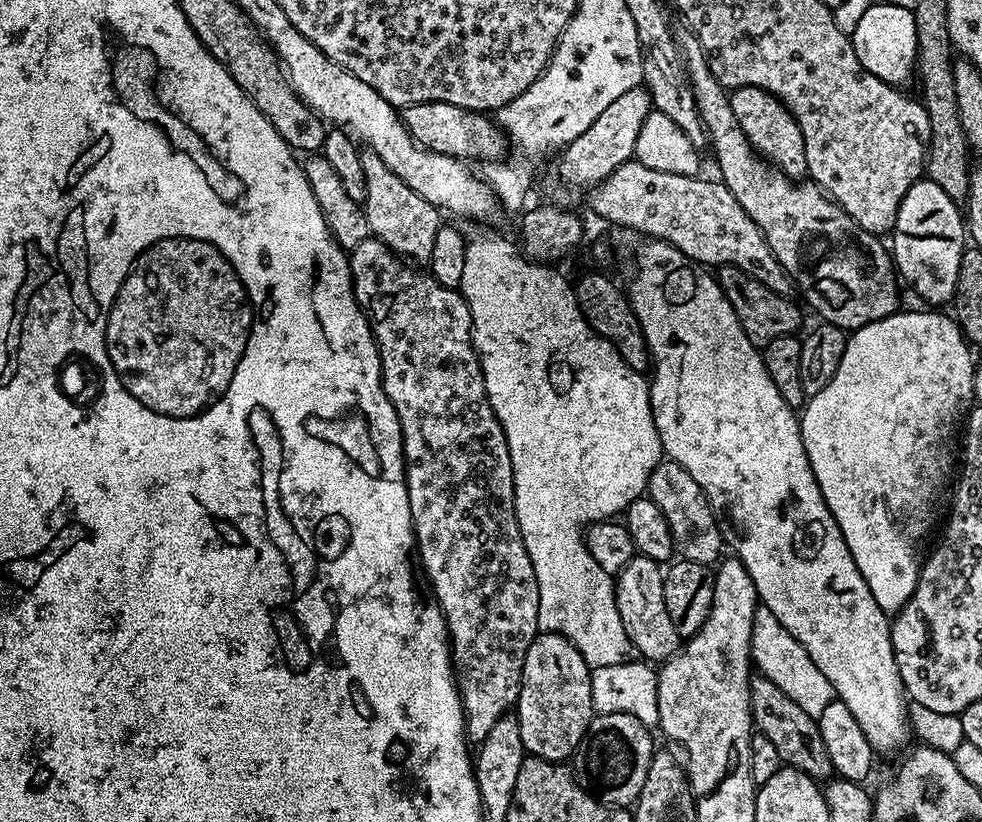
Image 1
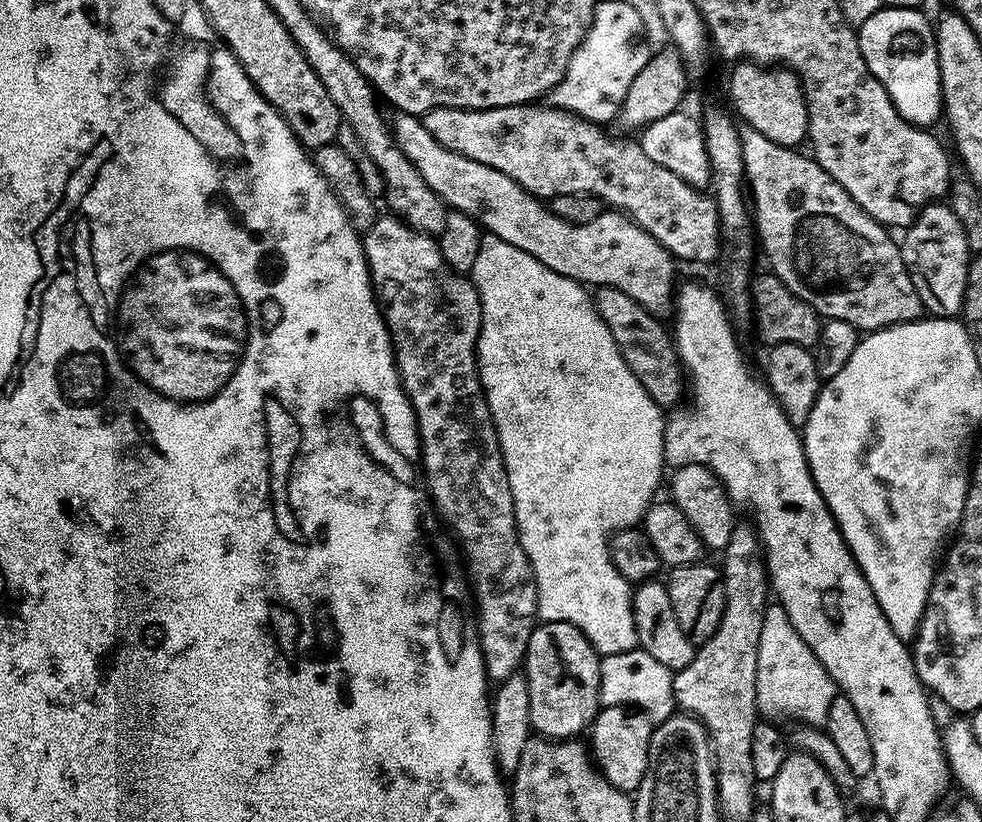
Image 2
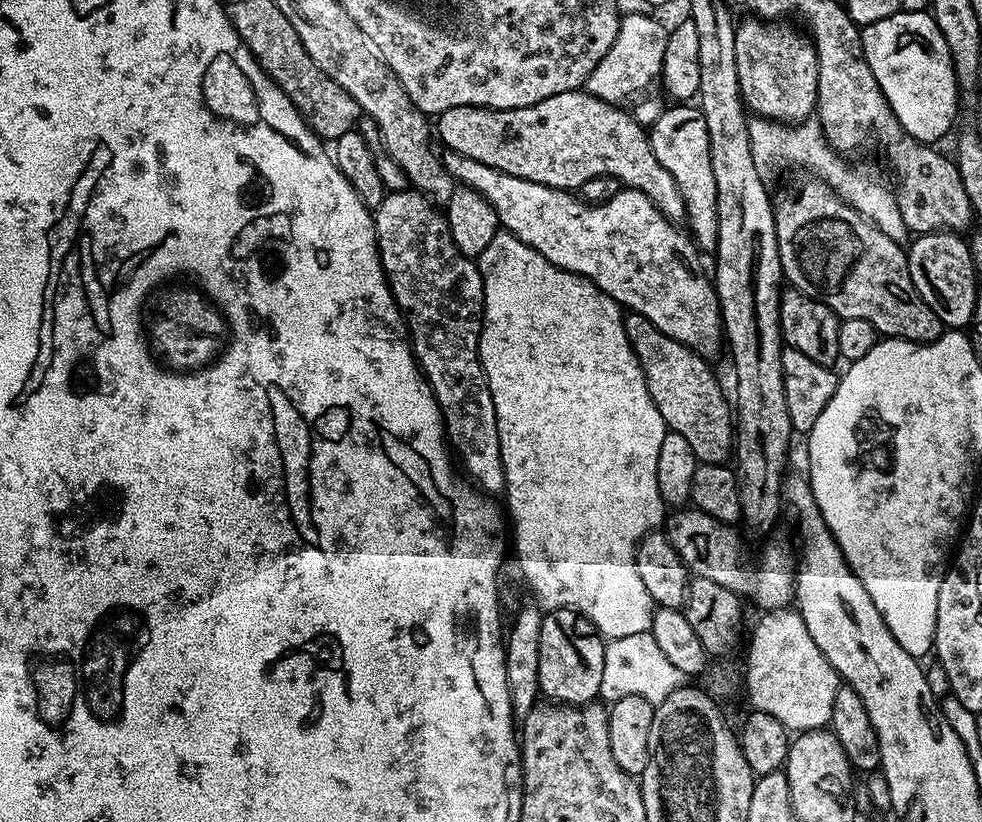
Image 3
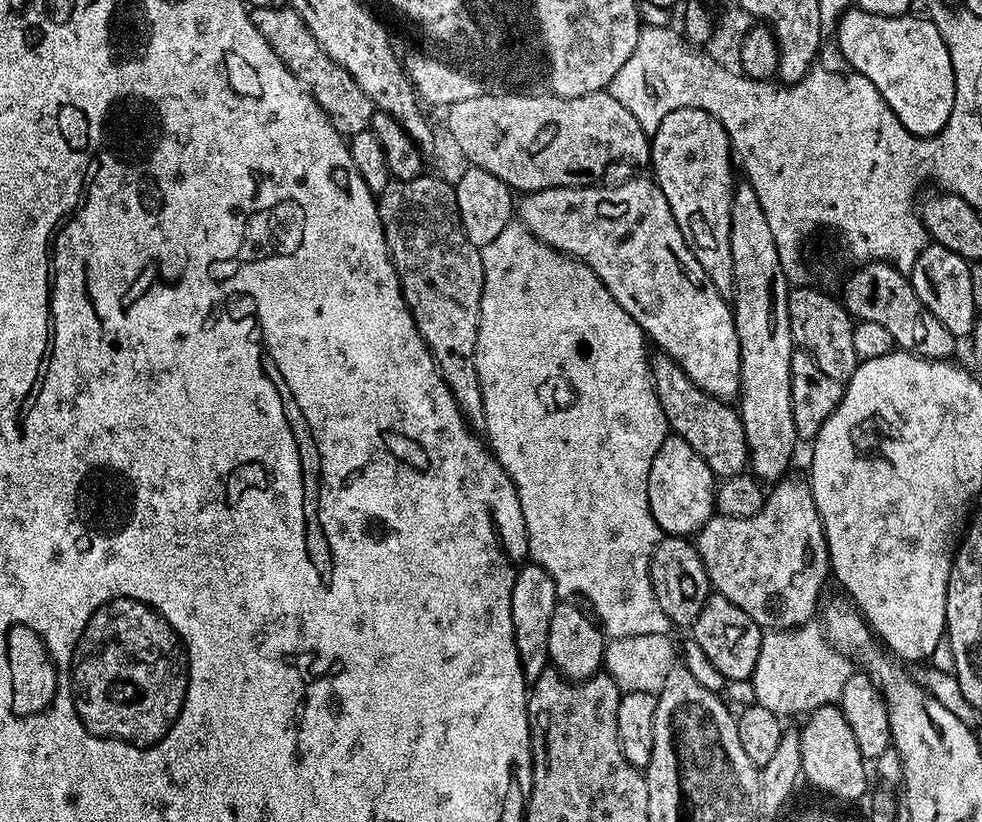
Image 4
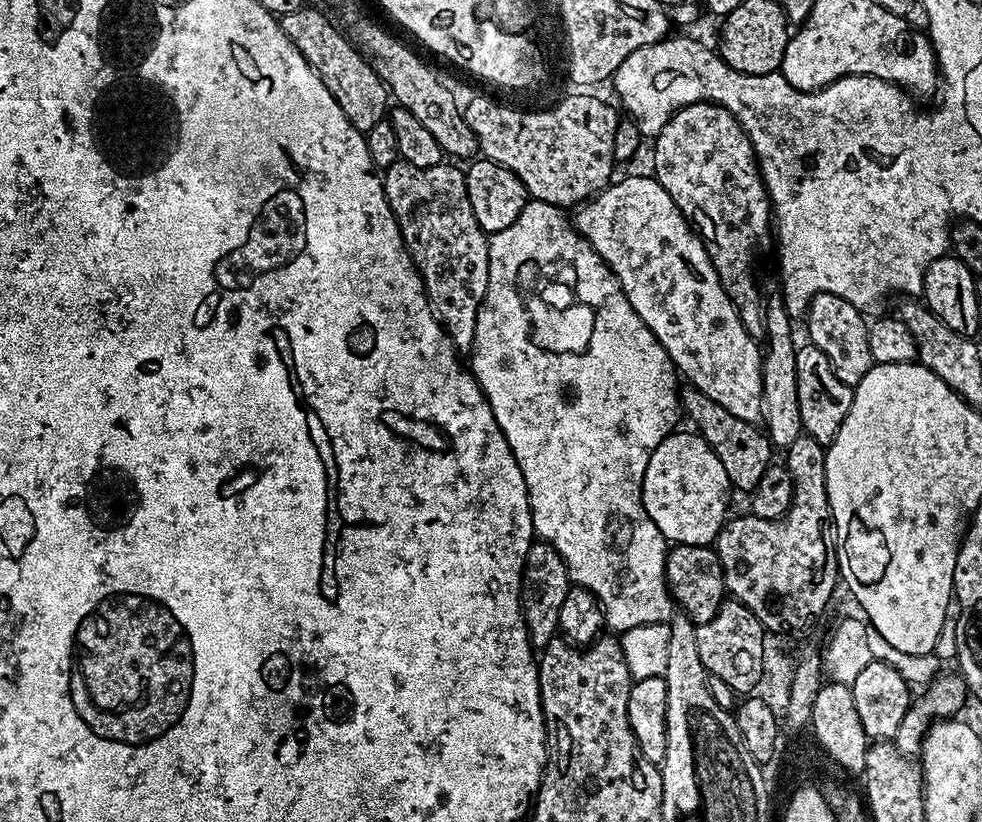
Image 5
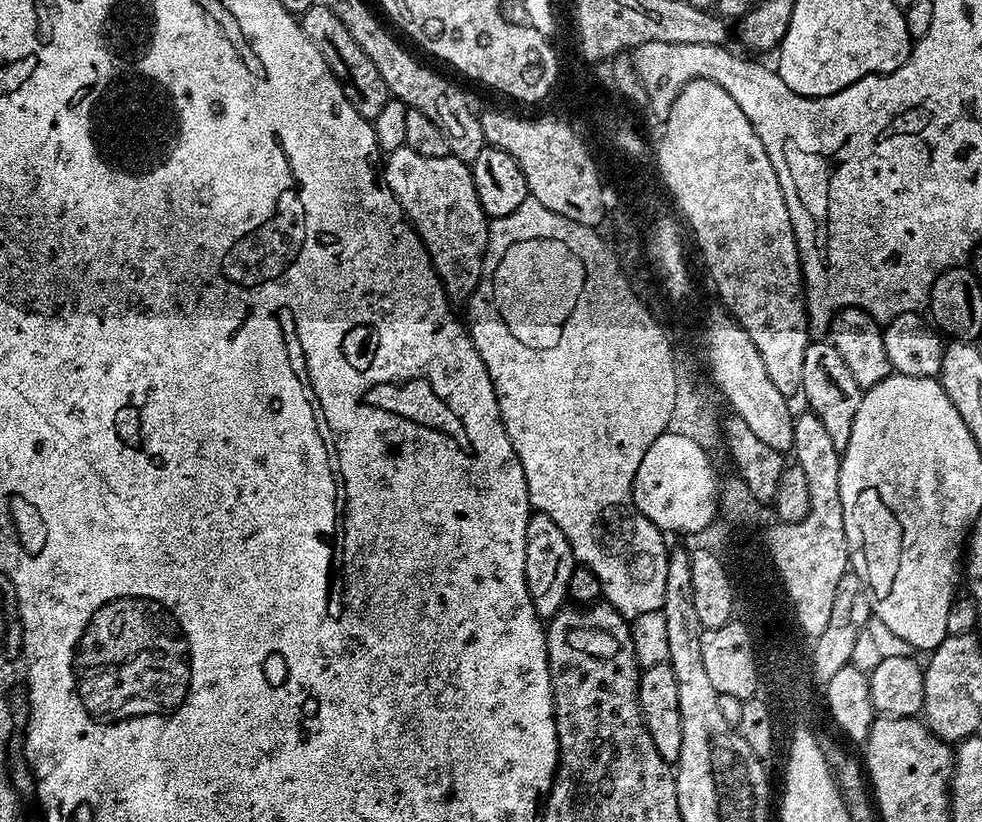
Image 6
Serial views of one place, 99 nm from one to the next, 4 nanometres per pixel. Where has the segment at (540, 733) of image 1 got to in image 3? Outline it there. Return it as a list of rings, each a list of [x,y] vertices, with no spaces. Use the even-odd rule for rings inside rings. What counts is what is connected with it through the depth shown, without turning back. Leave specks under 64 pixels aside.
[[[553,608],[544,612],[542,634],[538,638],[538,682],[540,691],[554,704],[591,704],[600,695],[605,637],[597,632],[592,621],[573,608]]]

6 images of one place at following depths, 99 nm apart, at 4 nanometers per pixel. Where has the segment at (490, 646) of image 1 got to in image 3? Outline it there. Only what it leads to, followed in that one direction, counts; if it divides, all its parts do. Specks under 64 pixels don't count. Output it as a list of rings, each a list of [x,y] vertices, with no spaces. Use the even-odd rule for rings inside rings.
[[[388,192],[382,206],[374,210],[374,219],[376,245],[388,277],[388,289],[406,317],[412,355],[440,407],[447,443],[463,475],[479,491],[503,493],[498,418],[480,365],[484,283],[477,261],[462,255],[454,246],[447,215],[423,192]]]

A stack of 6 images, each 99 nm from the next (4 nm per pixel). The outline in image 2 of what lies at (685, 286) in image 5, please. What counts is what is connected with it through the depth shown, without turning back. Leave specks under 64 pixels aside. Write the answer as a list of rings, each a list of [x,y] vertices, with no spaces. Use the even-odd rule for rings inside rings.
[[[396,112],[393,117],[390,120],[391,133],[402,154],[414,162],[418,174],[426,178],[426,186],[430,186],[430,190],[434,190],[434,194],[438,194],[438,198],[442,198],[451,211],[474,218],[485,233],[502,238],[502,242],[510,242],[510,246],[518,246],[518,250],[526,250],[526,254],[534,254],[538,262],[550,266],[550,270],[566,278],[578,280],[585,286],[622,290],[622,294],[630,294],[634,302],[641,304],[657,318],[663,317],[663,312],[673,311],[677,261],[653,236],[646,234],[646,230],[639,228],[623,212],[605,210],[598,218],[594,218],[594,222],[570,222],[554,214],[543,199],[530,195],[526,189],[518,186],[514,178],[506,178],[506,174],[494,170],[494,166],[482,166],[482,162],[474,162],[474,158],[466,158],[466,154],[454,154],[454,150],[446,150],[446,146],[442,146],[442,142],[438,142],[430,135],[430,130],[426,130],[421,117],[405,112]]]

